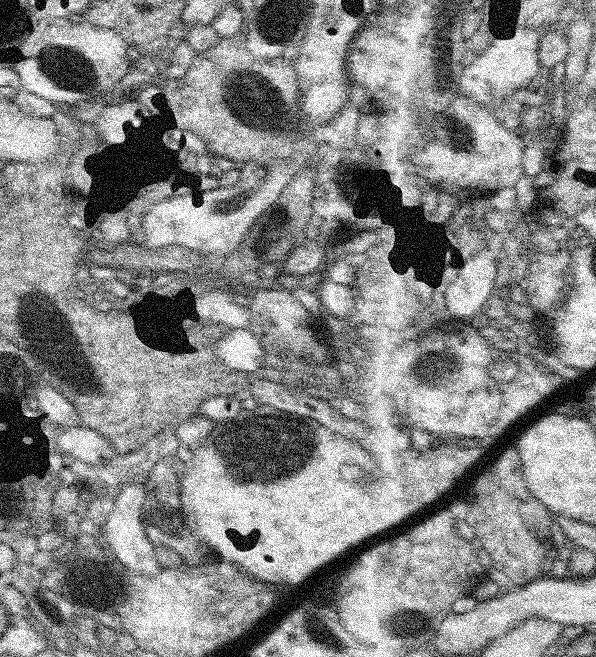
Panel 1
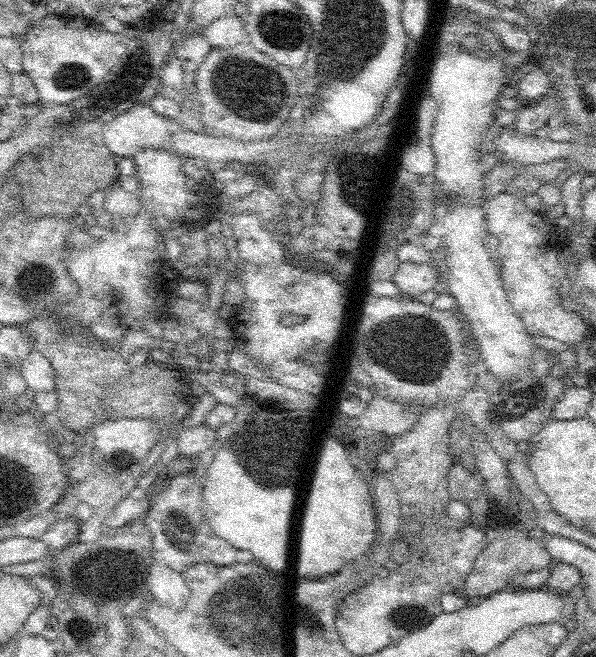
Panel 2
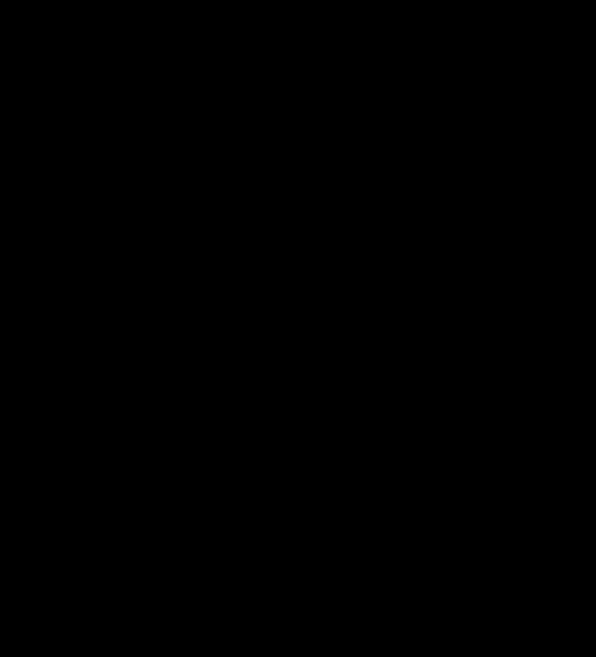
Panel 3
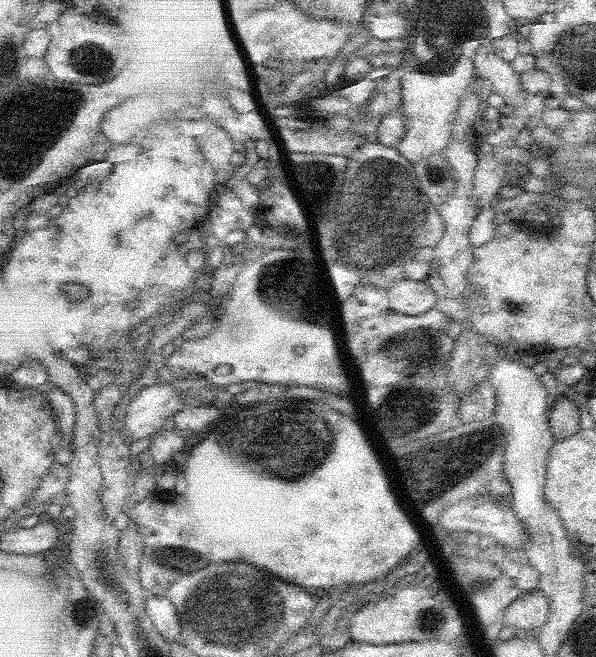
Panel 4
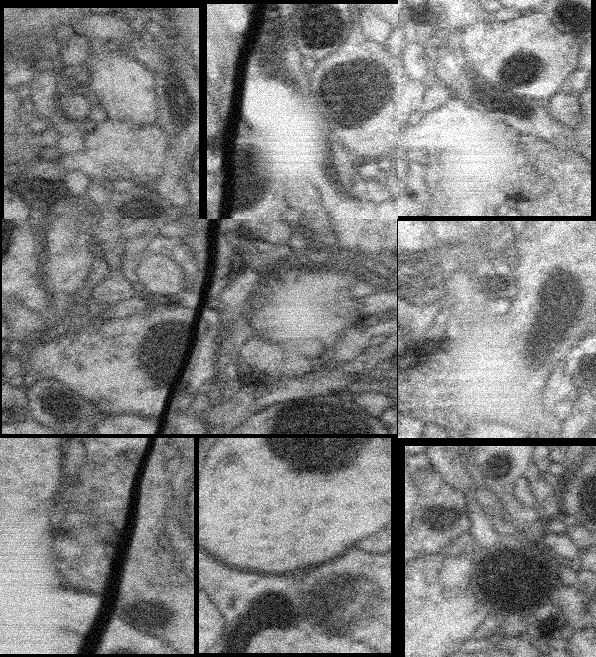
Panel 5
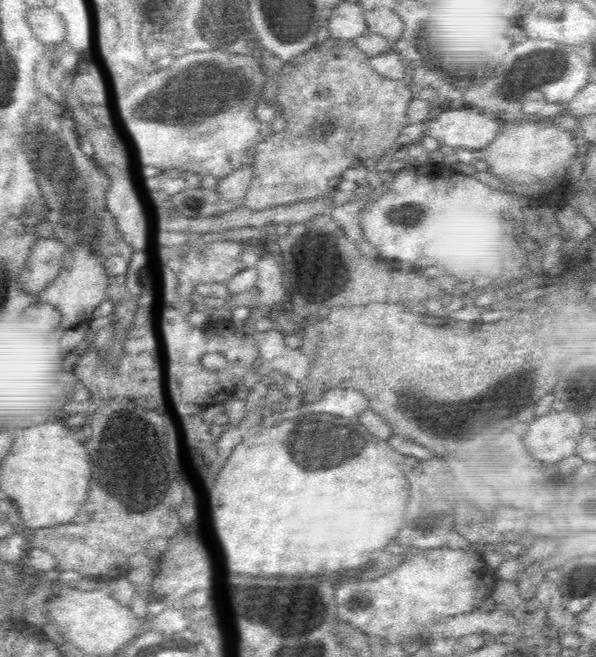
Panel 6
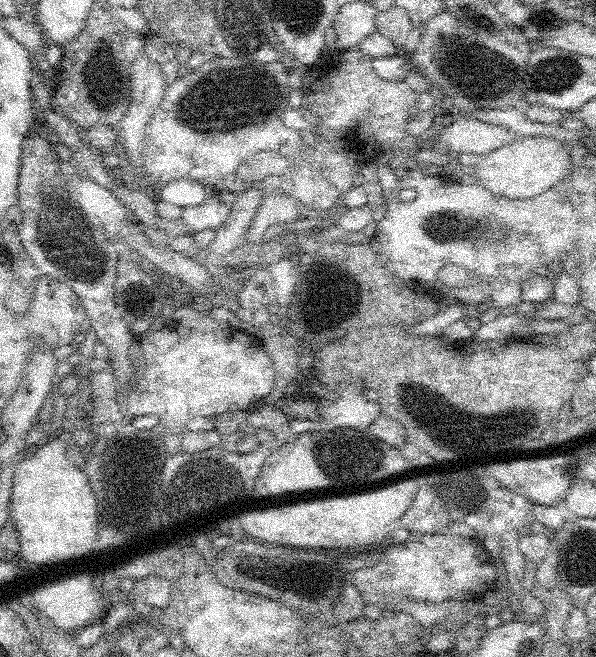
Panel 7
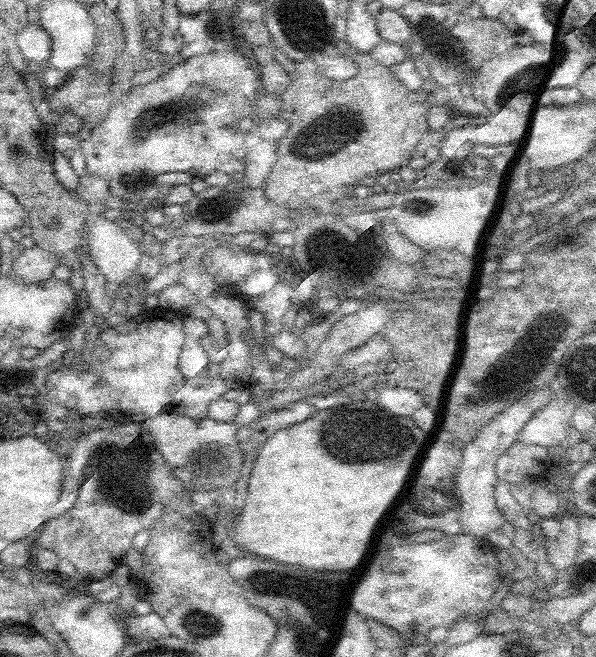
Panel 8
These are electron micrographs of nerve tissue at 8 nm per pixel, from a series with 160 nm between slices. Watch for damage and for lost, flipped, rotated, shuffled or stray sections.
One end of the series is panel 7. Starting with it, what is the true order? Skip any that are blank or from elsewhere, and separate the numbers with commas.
7, 6, 8, 1, 5, 2, 4

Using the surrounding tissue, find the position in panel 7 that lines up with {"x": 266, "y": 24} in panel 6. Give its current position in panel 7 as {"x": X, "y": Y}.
{"x": 280, "y": 26}

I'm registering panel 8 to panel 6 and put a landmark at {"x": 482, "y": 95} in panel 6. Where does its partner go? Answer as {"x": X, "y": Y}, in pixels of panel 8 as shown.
{"x": 492, "y": 105}

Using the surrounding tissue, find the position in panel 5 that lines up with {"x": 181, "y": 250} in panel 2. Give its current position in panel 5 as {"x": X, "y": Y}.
{"x": 427, "y": 246}

